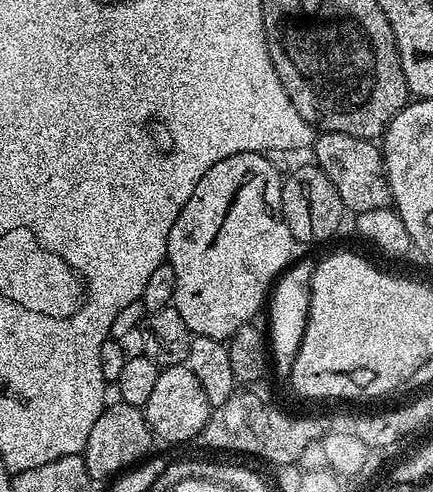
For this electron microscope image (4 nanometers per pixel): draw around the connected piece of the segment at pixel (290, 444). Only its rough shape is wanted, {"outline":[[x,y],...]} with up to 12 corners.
{"outline":[[265,384],[238,389],[195,439],[289,466],[330,433],[292,418]]}

